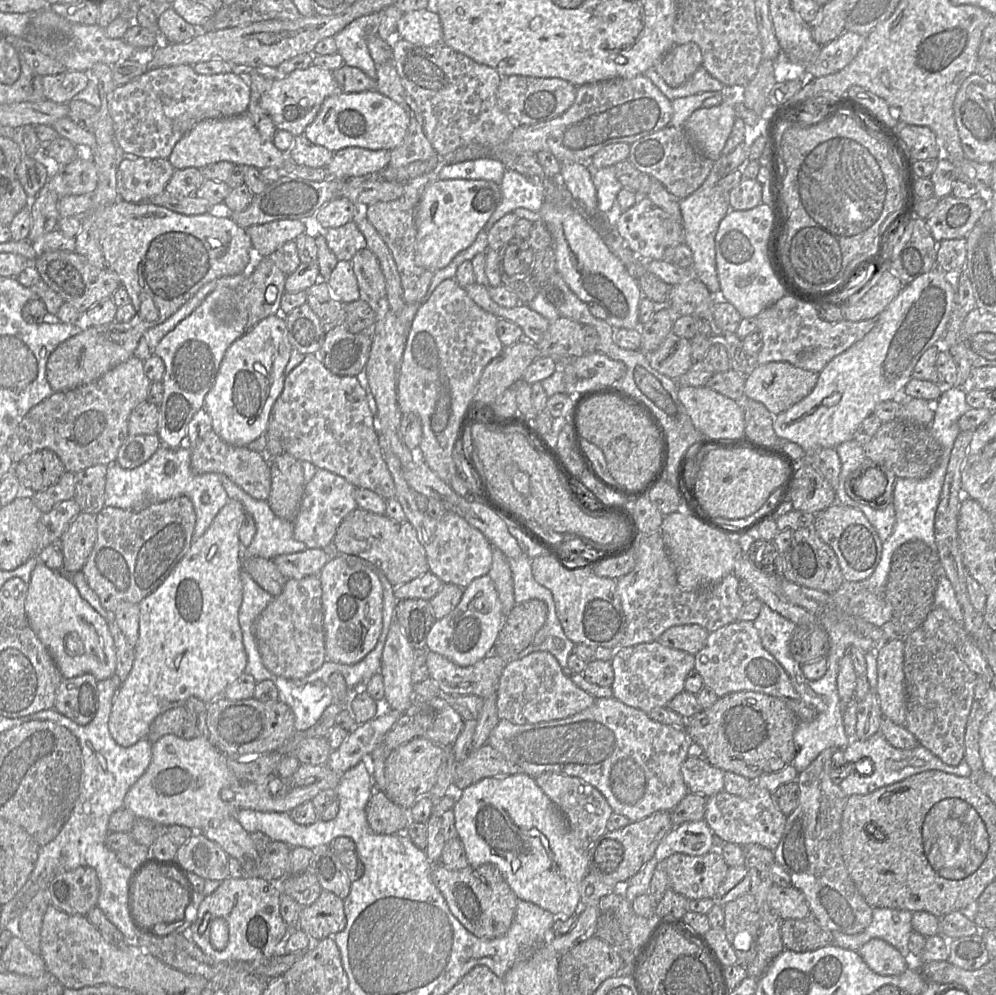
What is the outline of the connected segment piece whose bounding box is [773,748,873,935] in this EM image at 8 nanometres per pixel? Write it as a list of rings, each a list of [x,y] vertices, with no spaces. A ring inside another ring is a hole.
[[[837,749],[823,750],[798,774],[798,804],[787,816],[780,842],[773,853],[775,862],[790,875],[792,886],[803,892],[810,916],[817,924],[830,932],[851,935],[869,926],[873,907],[859,893],[842,856],[841,821],[848,796],[830,778],[832,756]]]

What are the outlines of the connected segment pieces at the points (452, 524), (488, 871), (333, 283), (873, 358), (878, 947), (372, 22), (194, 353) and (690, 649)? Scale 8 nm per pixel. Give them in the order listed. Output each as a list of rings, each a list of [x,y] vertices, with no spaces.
[[[379,434],[378,438],[383,459],[394,481],[395,498],[401,504],[407,521],[415,528],[418,539],[426,551],[429,571],[444,584],[455,584],[462,588],[466,588],[475,578],[487,575],[492,564],[492,544],[478,529],[453,511],[446,511],[437,519],[421,512],[416,504],[415,492],[405,481],[402,465],[393,453],[389,440],[383,434]]]
[[[433,863],[431,879],[444,896],[451,913],[473,935],[483,939],[501,937],[509,930],[515,917],[518,898],[493,864],[483,864],[459,870]]]
[[[338,261],[326,283],[333,296],[343,304],[360,299],[360,290],[351,261]]]
[[[938,267],[904,285],[896,298],[878,315],[874,327],[860,341],[830,360],[819,372],[813,390],[791,408],[774,417],[773,429],[777,436],[798,444],[806,453],[822,448],[836,448],[854,439],[859,425],[873,414],[880,402],[901,396],[921,355],[934,344],[941,345],[955,300],[954,281]]]
[[[879,938],[870,939],[857,952],[868,967],[880,975],[900,975],[908,968],[905,957]]]
[[[372,13],[355,19],[334,36],[344,64],[359,68],[375,81],[377,81],[376,64],[367,46],[367,36],[370,32],[377,32],[379,23],[380,14]]]
[[[216,288],[203,302],[173,330],[166,334],[152,351],[164,363],[162,378],[163,398],[159,404],[159,423],[157,435],[162,445],[177,449],[186,441],[188,424],[195,413],[204,408],[206,394],[212,388],[225,352],[229,346],[247,331],[248,312],[235,289]]]
[[[698,624],[677,625],[668,628],[658,638],[662,645],[695,655],[705,645],[709,631]]]

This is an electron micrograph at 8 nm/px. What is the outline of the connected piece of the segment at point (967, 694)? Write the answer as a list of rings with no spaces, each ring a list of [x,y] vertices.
[[[921,627],[907,634],[903,641],[905,728],[945,764],[956,766],[964,760],[965,728],[977,675],[963,662],[954,646],[928,636]]]

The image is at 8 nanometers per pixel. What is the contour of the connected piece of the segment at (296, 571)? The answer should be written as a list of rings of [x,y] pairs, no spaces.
[[[308,548],[302,552],[279,555],[273,562],[287,579],[302,579],[311,575],[319,576],[329,560],[327,550]]]

